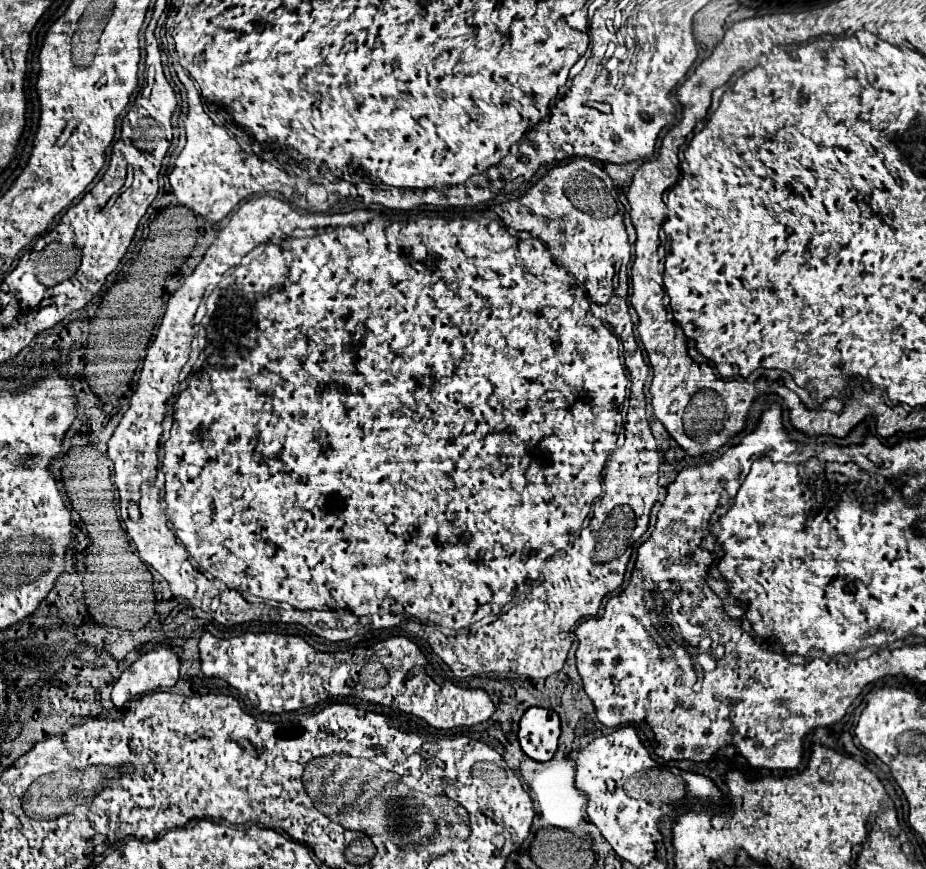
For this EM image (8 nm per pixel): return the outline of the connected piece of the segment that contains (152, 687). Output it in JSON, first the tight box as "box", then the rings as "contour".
{"box":[111,648,179,708],"contour":[[[159,648],[139,656],[129,668],[123,670],[113,686],[111,700],[117,708],[125,702],[155,692],[159,688],[171,688],[179,680],[179,658],[167,648]]]}

